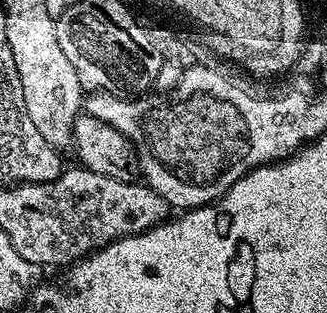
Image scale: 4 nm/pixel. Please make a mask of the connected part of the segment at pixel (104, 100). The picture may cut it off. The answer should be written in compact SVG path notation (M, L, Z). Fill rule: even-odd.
M178 82L172 91L163 93L154 91L139 97L125 97L110 92L96 91L91 94L93 95L91 98L89 96L85 100L84 109L87 114L116 128L133 144L147 145L147 158L140 165L145 177L143 180L154 191L160 192L167 204L173 208L174 206L182 207L178 209L207 206L220 199L231 188L231 185L222 183L222 179L218 179L218 175L214 175L214 179L194 179L194 175L186 175L186 171L178 171L178 167L174 167L174 163L166 163L166 159L162 159L162 155L158 155L158 147L153 147L154 127L158 127L158 119L162 119L162 111L170 111L170 103L174 103L174 91L182 91L181 83Z

